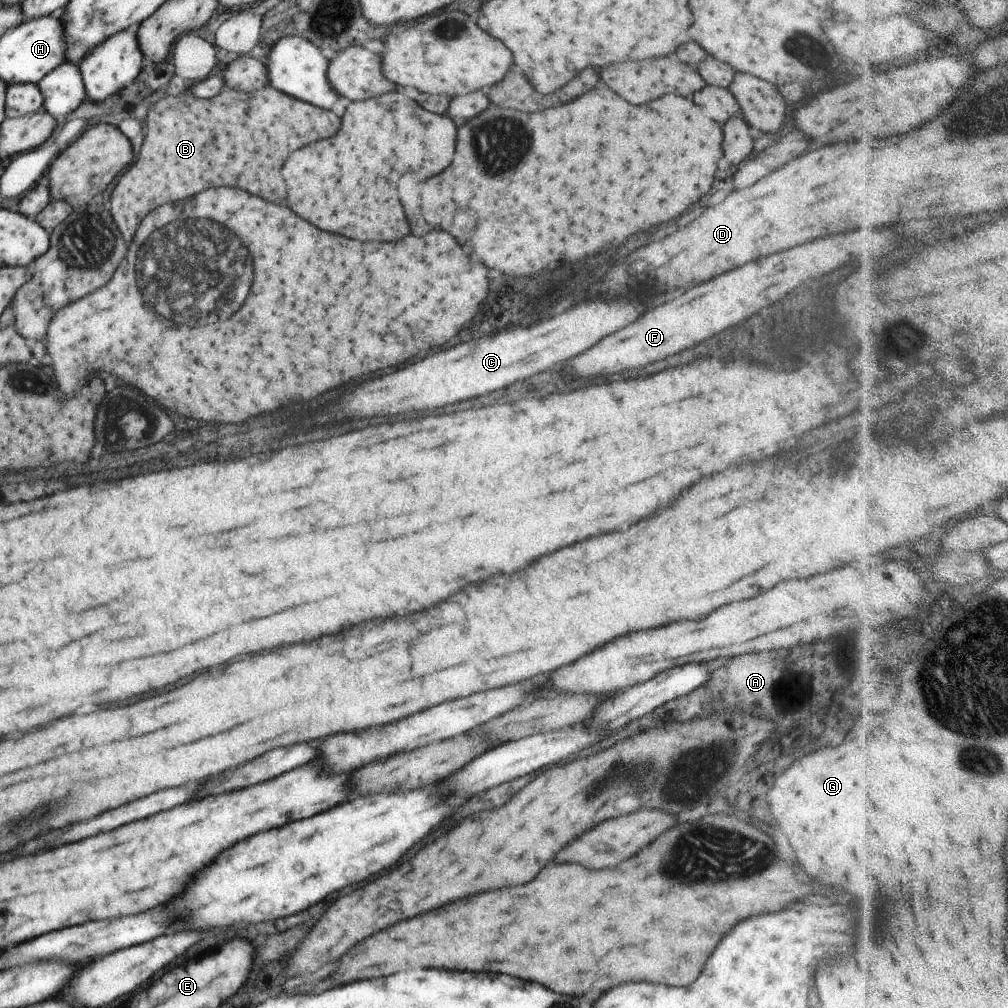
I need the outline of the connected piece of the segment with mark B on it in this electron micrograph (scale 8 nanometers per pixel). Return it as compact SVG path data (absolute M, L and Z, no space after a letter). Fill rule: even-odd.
M266 86L258 92L252 92L252 96L224 88L222 94L214 96L212 100L198 100L188 93L184 93L184 96L167 95L148 110L146 128L148 138L140 148L138 160L124 170L110 196L111 214L128 244L132 242L139 224L149 212L163 204L190 198L204 188L236 186L268 202L282 204L286 200L286 188L280 168L286 158L294 150L310 142L334 136L340 130L340 118L334 112L282 94L279 90L274 90L274 87Z

